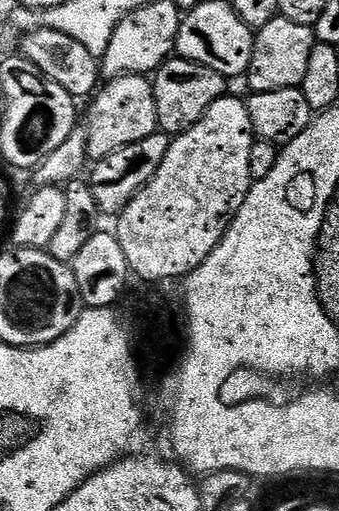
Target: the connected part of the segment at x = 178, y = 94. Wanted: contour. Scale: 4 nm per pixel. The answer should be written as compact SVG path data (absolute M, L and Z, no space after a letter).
M171 57L153 72L152 82L158 126L167 135L177 137L200 122L211 105L227 94L228 79L227 76L216 73L216 69L208 69L208 65L200 65L196 61L188 61L181 57Z

